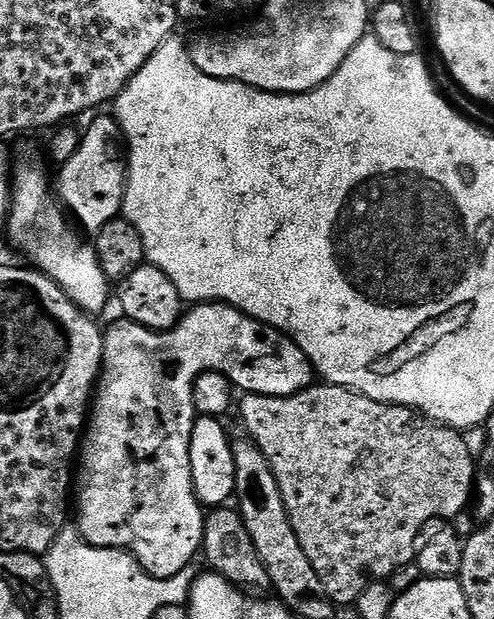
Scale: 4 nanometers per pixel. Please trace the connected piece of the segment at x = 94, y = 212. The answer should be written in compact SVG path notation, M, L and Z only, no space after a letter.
M112 115L95 117L91 118L93 121L89 123L88 130L83 130L80 150L59 166L60 178L54 181L61 206L73 218L76 216L80 220L79 228L88 235L95 235L102 227L106 227L106 223L121 216L124 187L128 179L126 142L120 130L120 122Z

